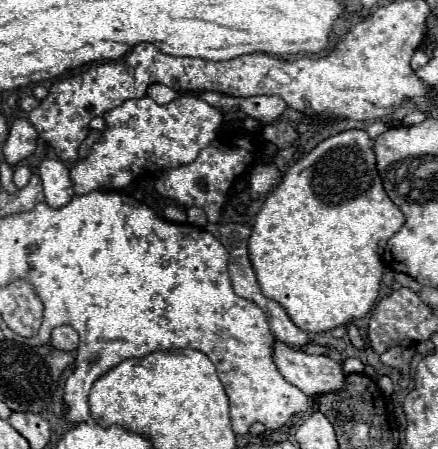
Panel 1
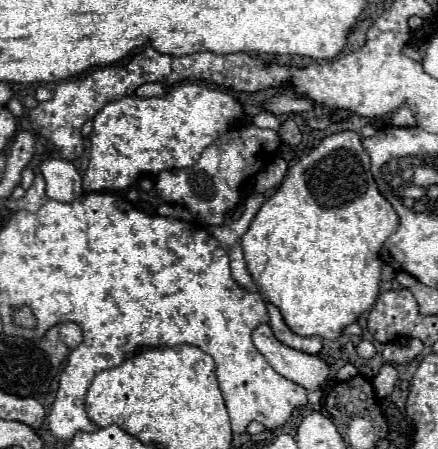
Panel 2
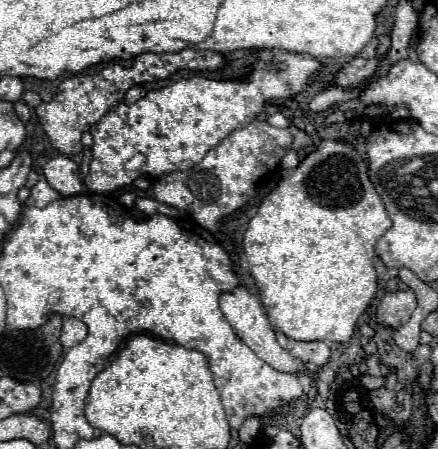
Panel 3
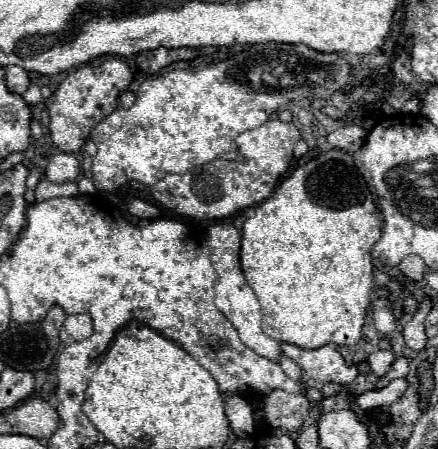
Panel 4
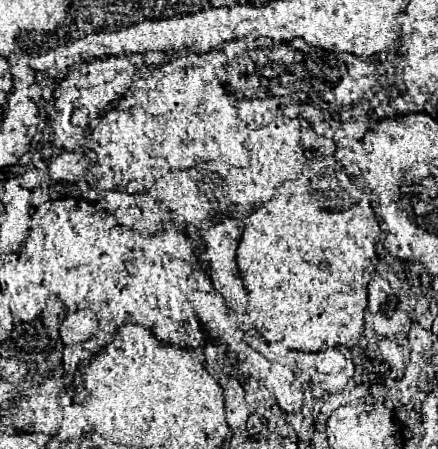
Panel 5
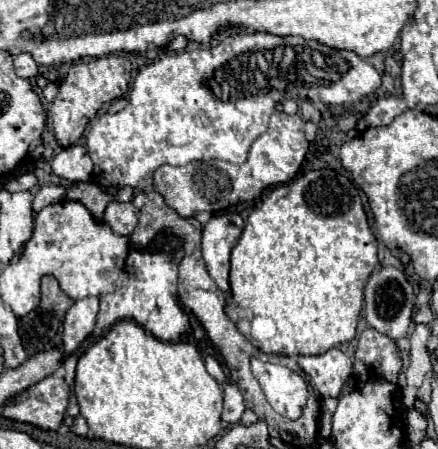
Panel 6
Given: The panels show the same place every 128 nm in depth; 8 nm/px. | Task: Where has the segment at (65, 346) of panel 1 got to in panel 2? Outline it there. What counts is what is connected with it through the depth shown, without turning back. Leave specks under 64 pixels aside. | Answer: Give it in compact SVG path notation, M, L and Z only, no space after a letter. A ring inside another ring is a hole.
M62 322L60 324L60 340L72 350L82 342L82 330L74 322Z

